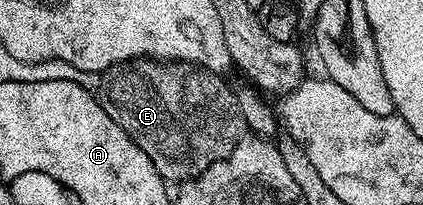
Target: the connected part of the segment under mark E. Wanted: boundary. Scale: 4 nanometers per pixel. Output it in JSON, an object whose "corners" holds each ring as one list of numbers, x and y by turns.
{"corners":[[142,58,139,60,124,60,122,64,115,64,108,68,107,71,100,77,99,88,101,84,101,92,99,91,99,99,103,110,109,115,116,124,135,141,139,146,139,150,143,150,145,159,150,160,155,166,155,170,159,170,159,174,166,182,184,182,192,177,197,176,203,170,207,170,215,162,225,160,231,150,235,150,235,146,247,135,245,119,243,118,243,110,239,110,239,102,237,101,237,92,234,89,229,89,224,84,222,77,215,72,208,72,206,68,198,68,195,64,183,64,180,62,161,63,156,60]]}

